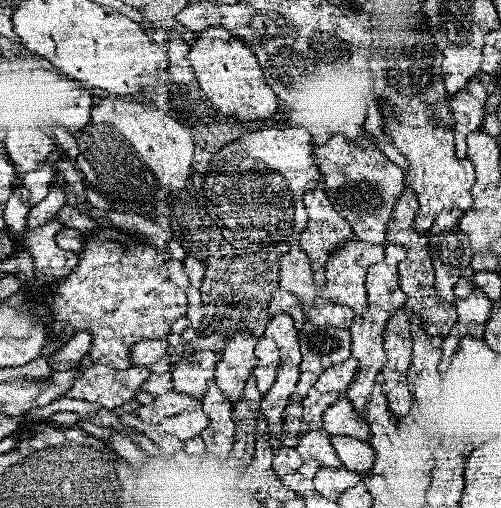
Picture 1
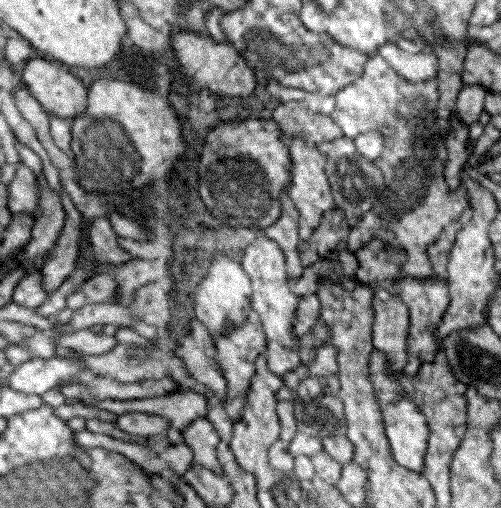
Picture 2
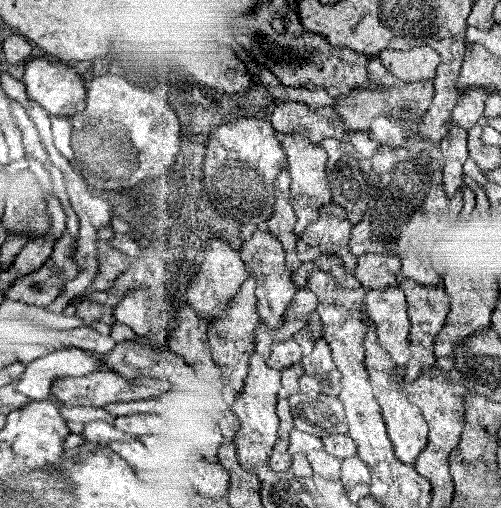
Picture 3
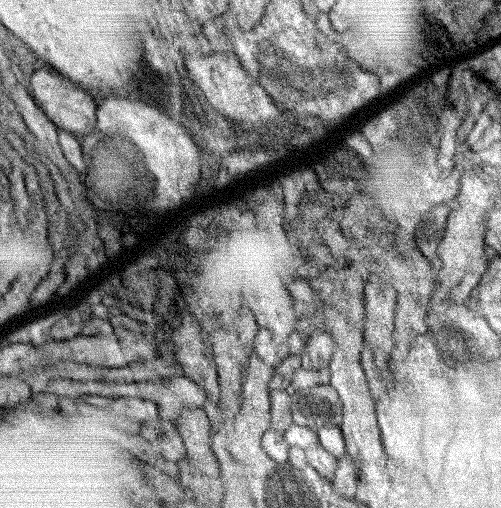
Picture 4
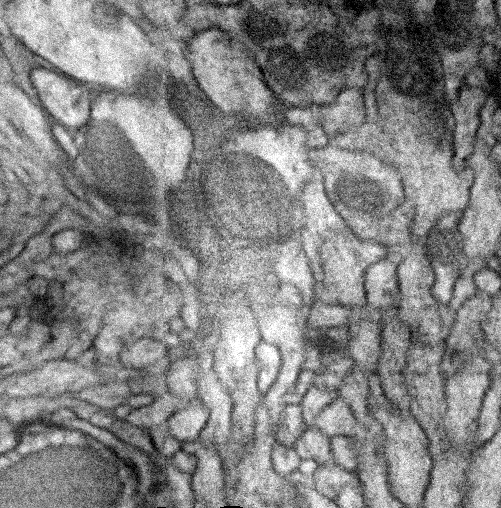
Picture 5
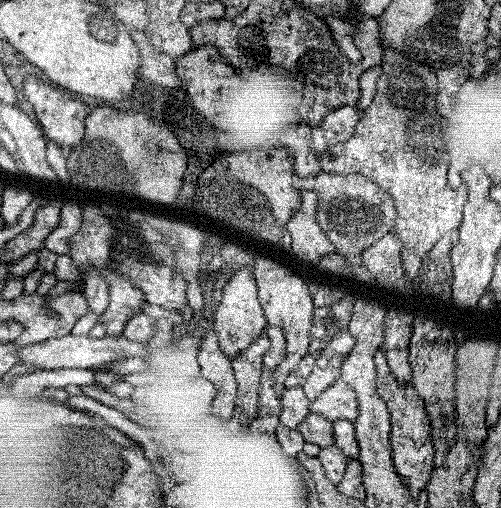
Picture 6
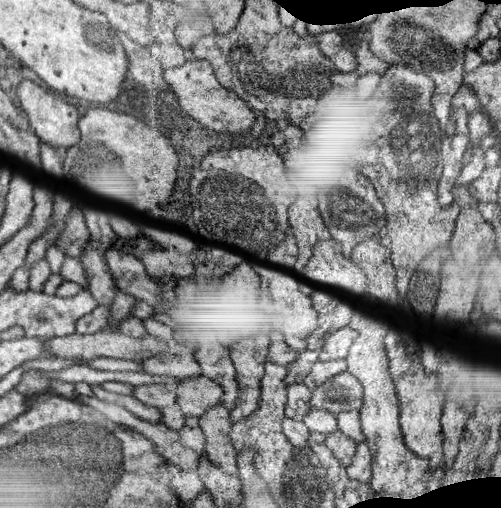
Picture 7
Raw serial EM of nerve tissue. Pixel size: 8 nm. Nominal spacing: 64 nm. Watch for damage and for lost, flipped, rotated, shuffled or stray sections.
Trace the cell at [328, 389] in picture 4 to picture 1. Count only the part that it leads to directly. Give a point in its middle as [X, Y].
[341, 419]

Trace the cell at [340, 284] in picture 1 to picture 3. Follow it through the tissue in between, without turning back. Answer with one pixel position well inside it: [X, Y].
[331, 234]

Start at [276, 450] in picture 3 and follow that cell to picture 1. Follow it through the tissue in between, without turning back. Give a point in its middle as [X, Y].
[288, 462]

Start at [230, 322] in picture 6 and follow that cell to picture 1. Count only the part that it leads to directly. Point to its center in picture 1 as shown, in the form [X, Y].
[235, 370]

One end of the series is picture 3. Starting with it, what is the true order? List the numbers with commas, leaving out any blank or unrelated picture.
3, 2, 4, 7, 6, 5, 1

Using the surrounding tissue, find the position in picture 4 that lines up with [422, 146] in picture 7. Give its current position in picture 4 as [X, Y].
[421, 110]

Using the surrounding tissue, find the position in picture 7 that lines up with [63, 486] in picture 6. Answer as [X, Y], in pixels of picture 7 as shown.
[69, 480]

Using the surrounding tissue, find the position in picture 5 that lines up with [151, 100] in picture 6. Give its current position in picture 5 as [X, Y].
[156, 83]

